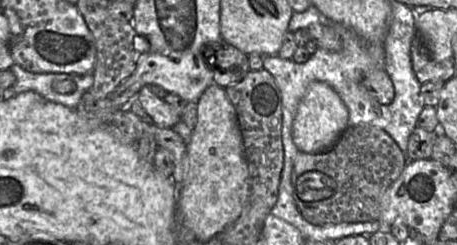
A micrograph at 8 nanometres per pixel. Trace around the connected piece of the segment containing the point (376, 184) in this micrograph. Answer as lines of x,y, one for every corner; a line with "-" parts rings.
368,124
347,126
335,145
322,153
298,151
291,183
295,203
313,225
378,221
381,200
408,159
383,129

